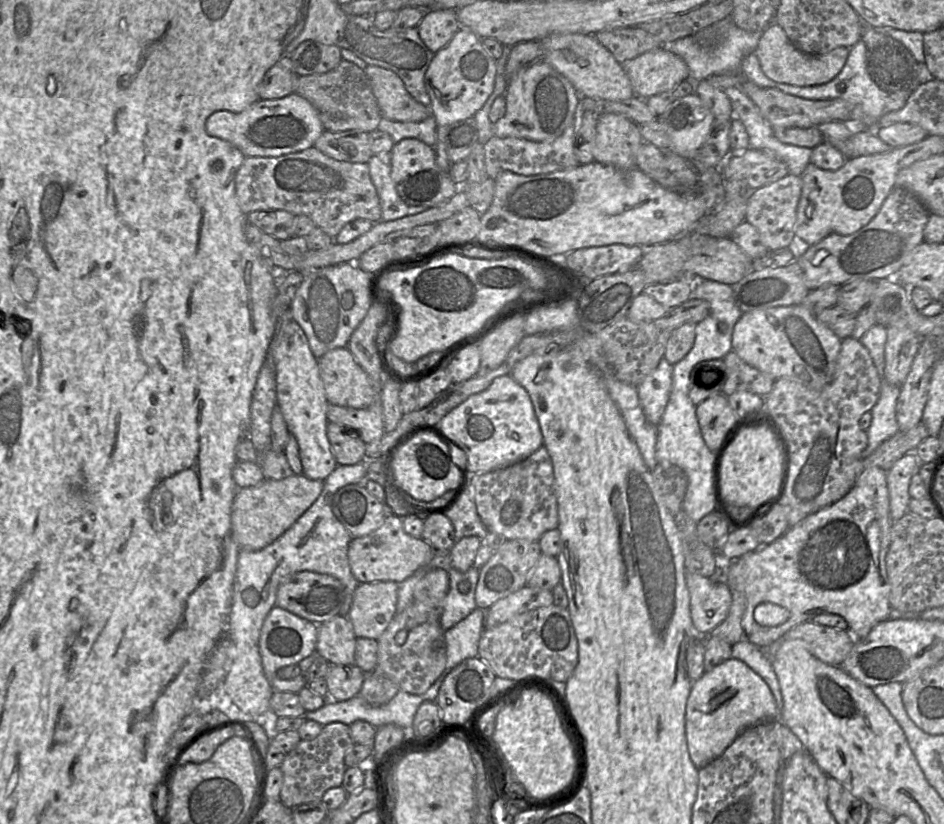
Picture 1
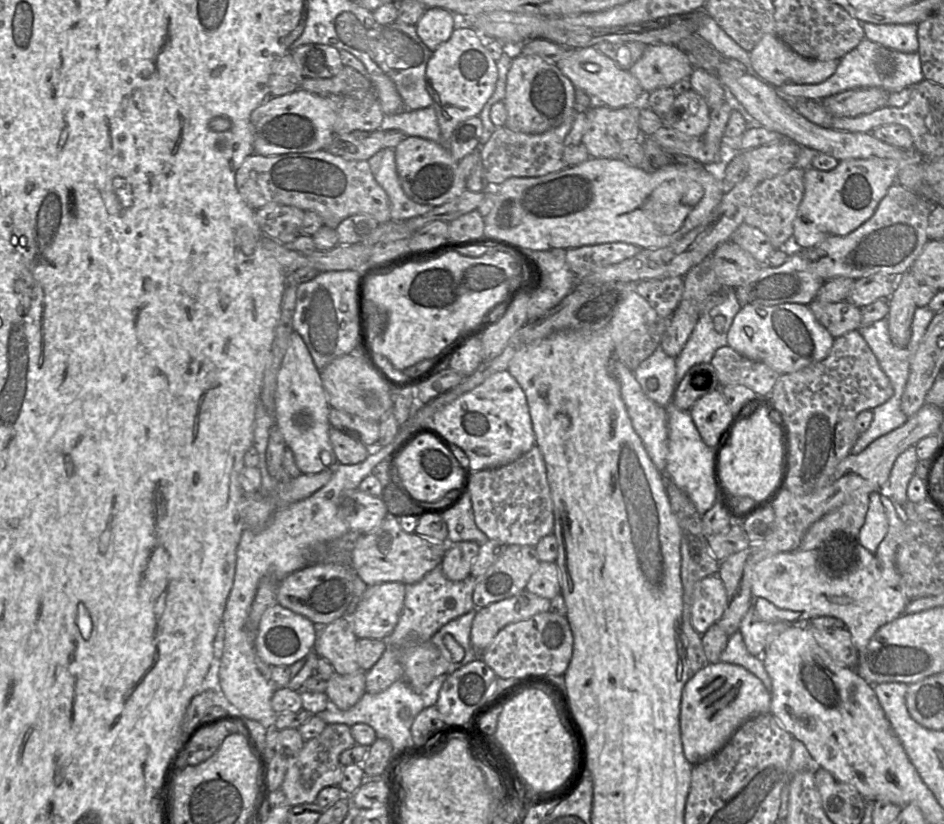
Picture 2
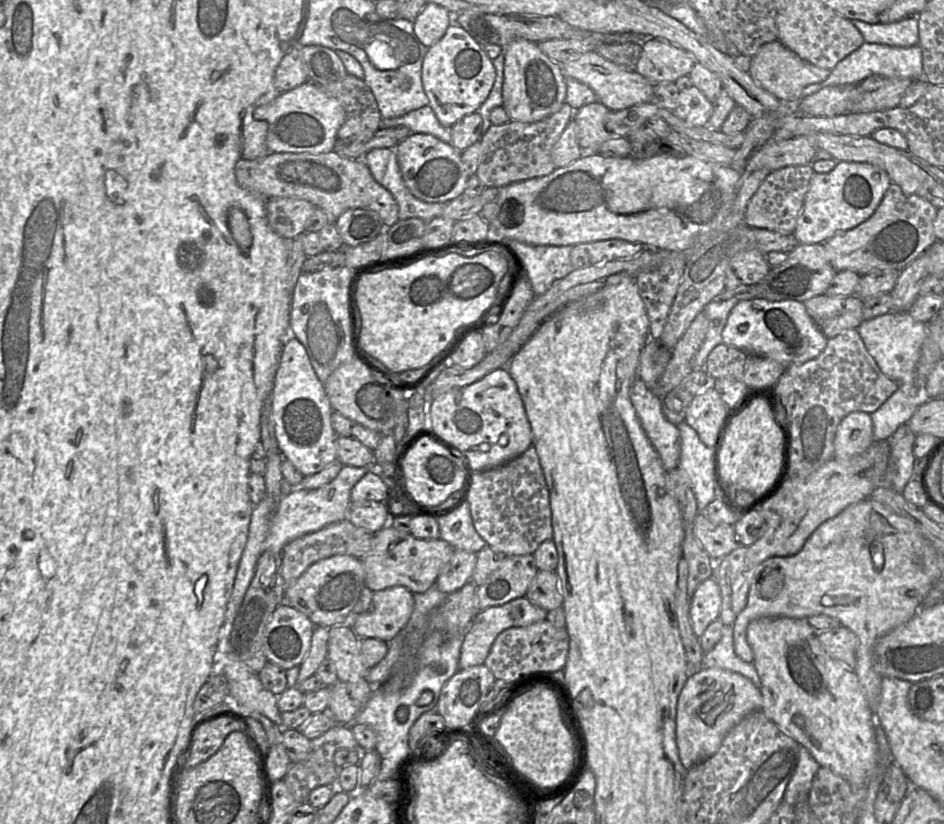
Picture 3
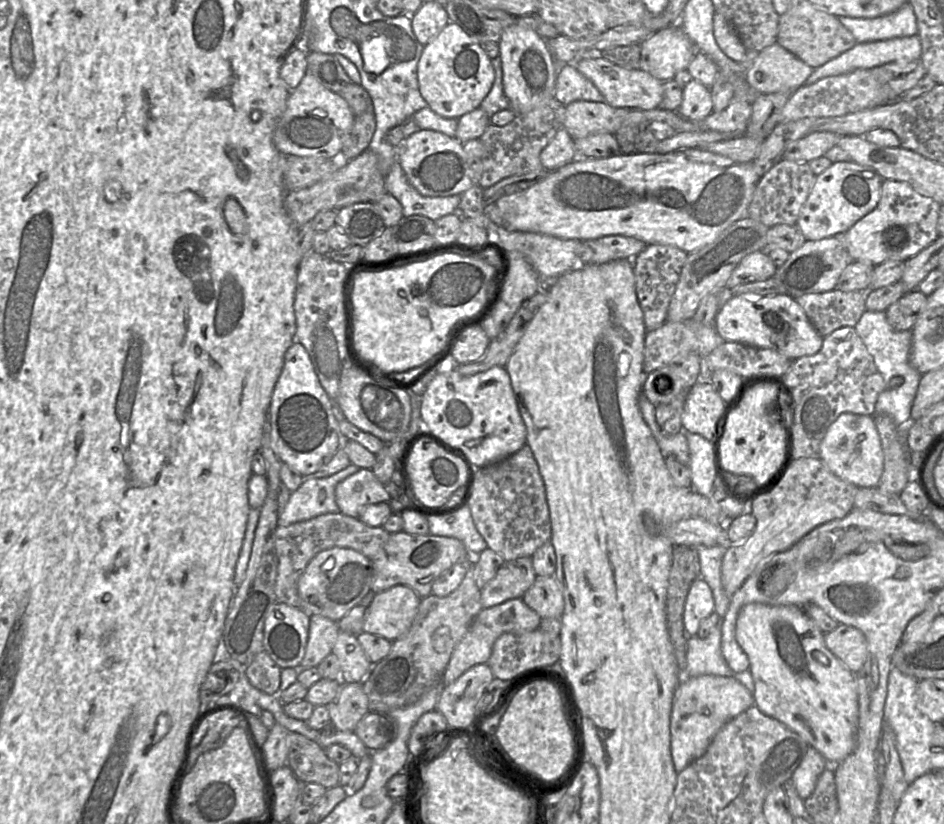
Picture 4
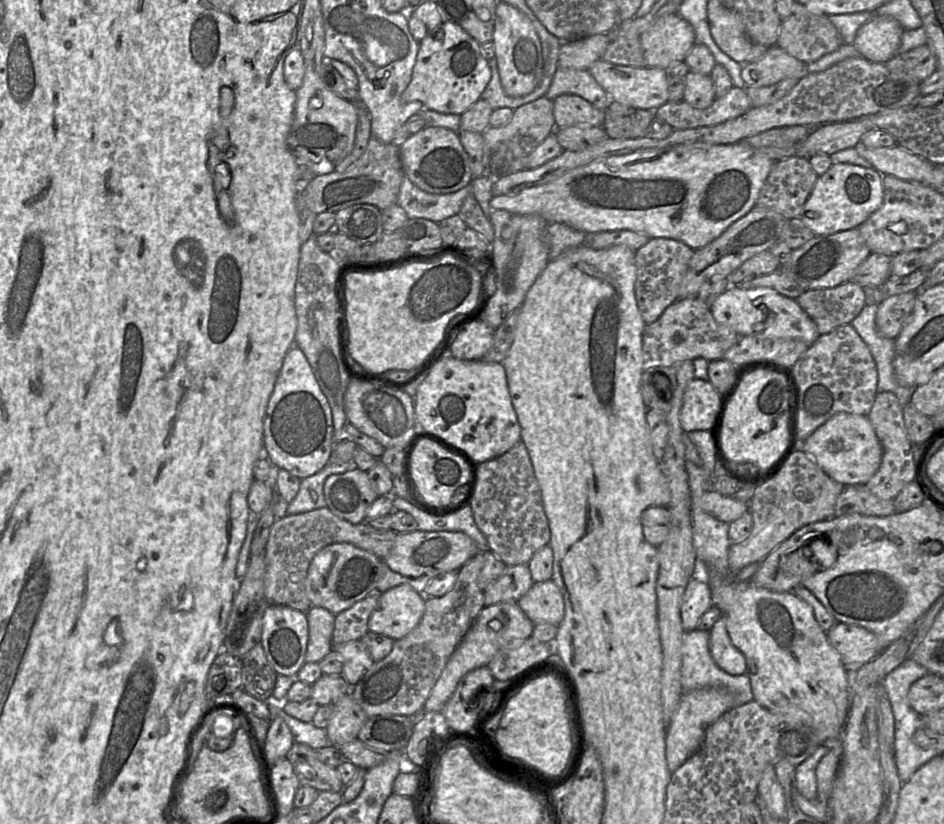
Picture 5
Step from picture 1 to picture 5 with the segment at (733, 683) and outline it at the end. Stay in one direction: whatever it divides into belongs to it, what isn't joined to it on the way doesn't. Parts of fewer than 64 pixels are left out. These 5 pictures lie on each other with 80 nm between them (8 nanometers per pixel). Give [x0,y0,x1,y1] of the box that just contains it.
[666,688,735,773]

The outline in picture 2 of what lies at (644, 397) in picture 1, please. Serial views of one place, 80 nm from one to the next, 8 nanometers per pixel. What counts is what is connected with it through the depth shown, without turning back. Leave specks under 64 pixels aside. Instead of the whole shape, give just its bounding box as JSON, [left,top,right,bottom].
[634,346,677,407]

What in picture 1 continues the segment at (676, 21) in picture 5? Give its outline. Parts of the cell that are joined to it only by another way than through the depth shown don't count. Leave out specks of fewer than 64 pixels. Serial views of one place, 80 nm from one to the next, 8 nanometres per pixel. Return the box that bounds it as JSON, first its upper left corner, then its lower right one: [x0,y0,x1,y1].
[621,47,689,100]

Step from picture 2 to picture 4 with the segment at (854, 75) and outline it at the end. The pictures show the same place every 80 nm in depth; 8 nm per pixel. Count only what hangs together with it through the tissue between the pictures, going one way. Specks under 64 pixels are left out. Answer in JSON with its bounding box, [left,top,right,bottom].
[804,35,922,85]

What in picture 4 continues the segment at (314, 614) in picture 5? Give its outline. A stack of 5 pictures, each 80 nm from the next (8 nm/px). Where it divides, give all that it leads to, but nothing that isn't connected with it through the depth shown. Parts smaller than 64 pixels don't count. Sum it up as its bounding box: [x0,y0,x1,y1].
[299,615,340,669]

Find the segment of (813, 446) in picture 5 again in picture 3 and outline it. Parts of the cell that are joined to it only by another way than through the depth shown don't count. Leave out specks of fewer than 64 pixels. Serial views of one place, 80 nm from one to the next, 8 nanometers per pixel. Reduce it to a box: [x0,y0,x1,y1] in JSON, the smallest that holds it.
[833,411,874,460]

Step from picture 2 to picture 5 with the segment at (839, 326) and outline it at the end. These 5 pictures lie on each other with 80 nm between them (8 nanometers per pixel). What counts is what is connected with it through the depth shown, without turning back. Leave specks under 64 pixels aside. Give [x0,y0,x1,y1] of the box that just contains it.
[796,281,866,335]

